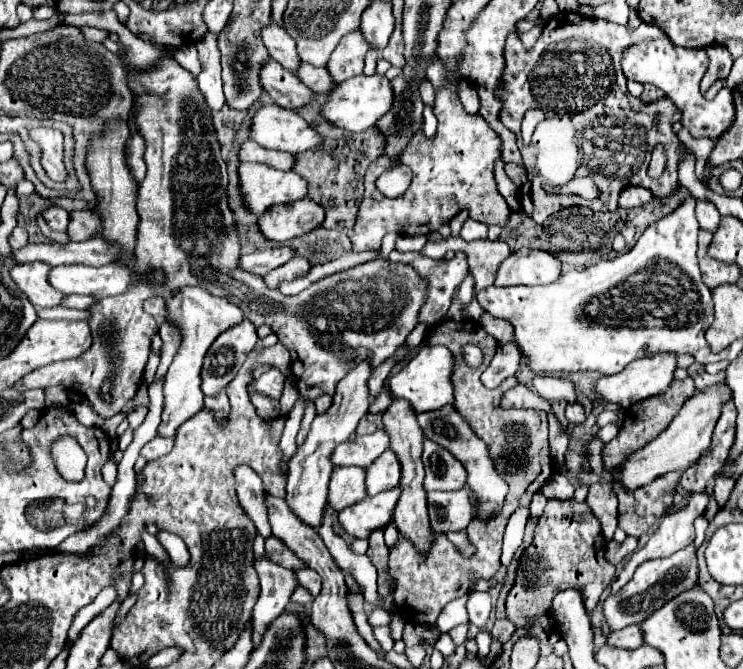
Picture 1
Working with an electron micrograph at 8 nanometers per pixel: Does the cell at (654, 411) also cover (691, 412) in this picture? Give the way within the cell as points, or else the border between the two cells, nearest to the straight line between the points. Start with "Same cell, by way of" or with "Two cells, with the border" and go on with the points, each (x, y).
Two cells, with the border (606, 468), (618, 467), (631, 453), (643, 448), (664, 432), (670, 425), (670, 422), (678, 415), (682, 406), (694, 396), (695, 391)

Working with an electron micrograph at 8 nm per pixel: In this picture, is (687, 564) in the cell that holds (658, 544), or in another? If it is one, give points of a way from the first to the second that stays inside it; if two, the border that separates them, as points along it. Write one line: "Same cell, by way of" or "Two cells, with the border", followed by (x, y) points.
Two cells, with the border (612, 593), (618, 592), (622, 586), (625, 586), (633, 578), (640, 564), (650, 560), (667, 558), (678, 552), (678, 550), (683, 550), (694, 543)

